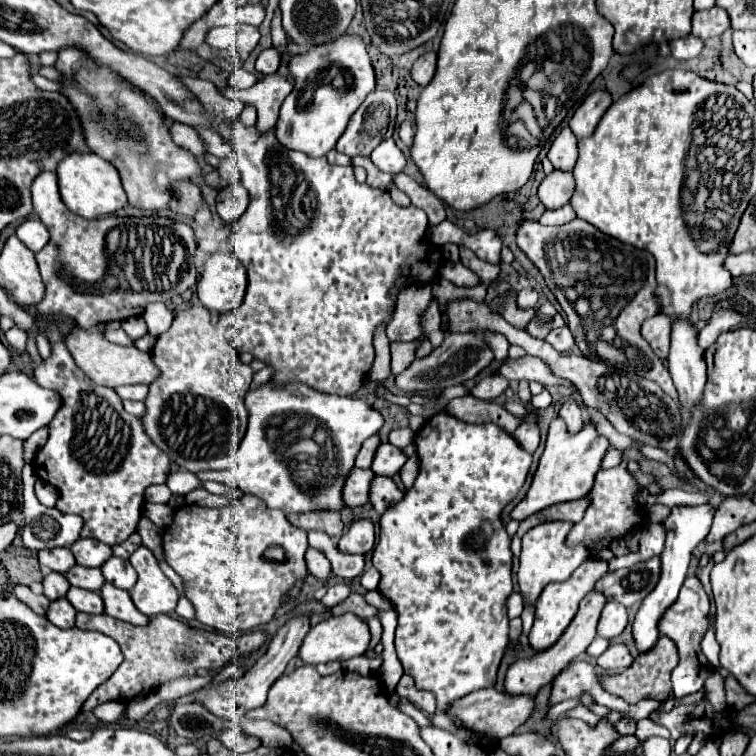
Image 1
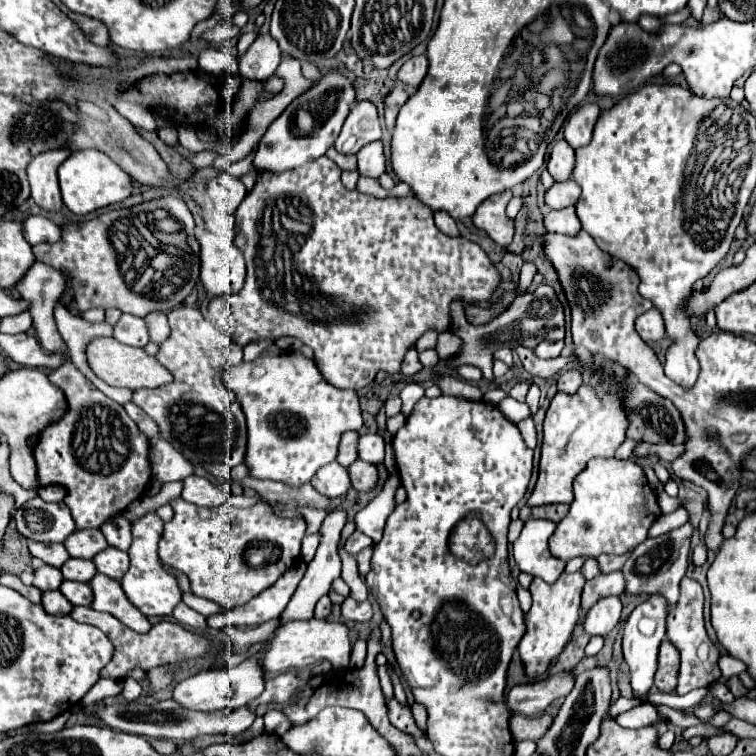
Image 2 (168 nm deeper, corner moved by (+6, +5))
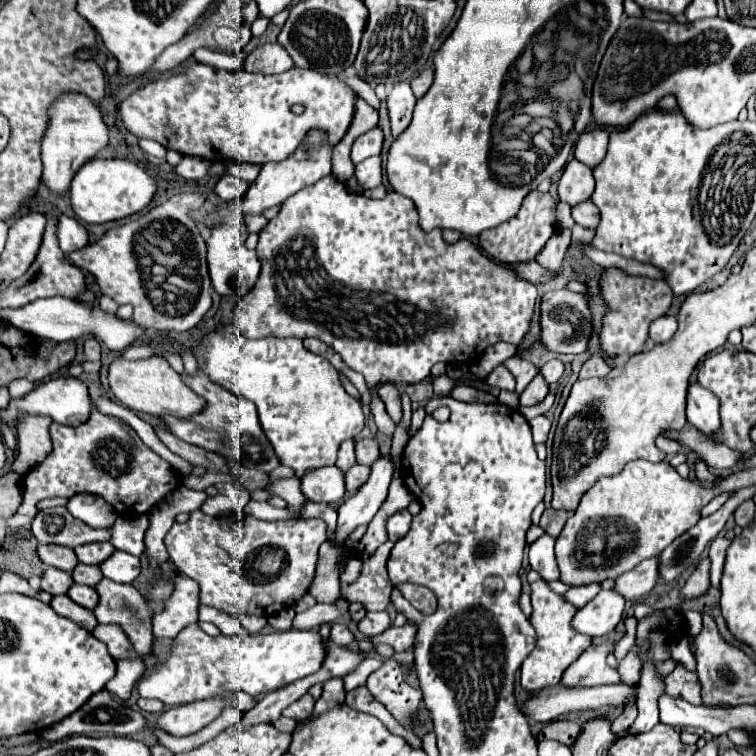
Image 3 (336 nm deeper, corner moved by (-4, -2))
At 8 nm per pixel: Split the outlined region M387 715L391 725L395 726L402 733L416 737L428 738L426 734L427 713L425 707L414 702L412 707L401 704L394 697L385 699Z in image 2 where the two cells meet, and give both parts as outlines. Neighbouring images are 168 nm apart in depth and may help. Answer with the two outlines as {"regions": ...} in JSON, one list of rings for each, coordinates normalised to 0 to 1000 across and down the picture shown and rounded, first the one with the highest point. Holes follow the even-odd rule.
{"regions":[[[[521,922],[509,925],[512,935],[512,946],[517,959],[522,960],[532,970],[542,971],[550,975],[561,976],[561,971],[552,962],[546,951],[542,935],[525,927]]],[[[548,929],[545,931],[545,935],[542,935],[546,951],[549,954],[549,958],[552,958],[552,962],[557,964],[557,967],[561,971],[561,976],[566,976],[566,972],[563,971],[563,952],[565,952],[565,943],[562,935],[557,934],[556,930]]]]}

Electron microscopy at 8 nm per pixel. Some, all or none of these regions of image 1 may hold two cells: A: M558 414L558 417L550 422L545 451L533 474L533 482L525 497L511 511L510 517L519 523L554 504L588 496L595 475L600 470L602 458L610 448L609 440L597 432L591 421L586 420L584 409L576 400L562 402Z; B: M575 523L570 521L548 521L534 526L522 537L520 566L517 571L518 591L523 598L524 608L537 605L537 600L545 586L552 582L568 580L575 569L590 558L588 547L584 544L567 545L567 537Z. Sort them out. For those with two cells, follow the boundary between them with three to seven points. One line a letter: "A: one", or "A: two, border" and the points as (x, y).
A: two, border (558, 417), (563, 420), (566, 430), (572, 434), (581, 429), (585, 419)
B: one

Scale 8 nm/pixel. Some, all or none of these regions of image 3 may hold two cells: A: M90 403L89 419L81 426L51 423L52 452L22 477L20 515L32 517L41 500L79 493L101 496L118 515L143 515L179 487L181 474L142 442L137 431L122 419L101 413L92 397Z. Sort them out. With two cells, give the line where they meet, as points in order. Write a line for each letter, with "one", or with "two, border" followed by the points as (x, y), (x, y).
A: one

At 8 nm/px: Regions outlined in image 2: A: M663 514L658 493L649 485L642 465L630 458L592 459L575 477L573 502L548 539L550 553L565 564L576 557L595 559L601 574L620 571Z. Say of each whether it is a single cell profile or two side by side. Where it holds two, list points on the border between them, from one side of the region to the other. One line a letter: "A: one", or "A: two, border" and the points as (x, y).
A: two, border (630, 553), (626, 552), (619, 555), (604, 552), (595, 559)

